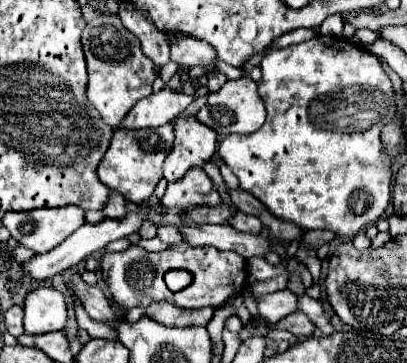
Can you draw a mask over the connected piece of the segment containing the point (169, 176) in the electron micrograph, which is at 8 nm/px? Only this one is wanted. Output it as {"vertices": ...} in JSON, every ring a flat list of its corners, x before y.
{"vertices":[[195,117,177,119,175,123,175,145,165,159,163,173,167,181,179,181,193,167,203,167,213,159,217,135,213,129,201,125]]}

